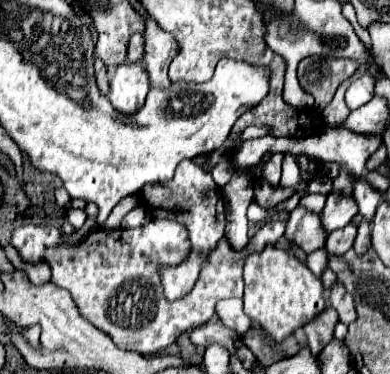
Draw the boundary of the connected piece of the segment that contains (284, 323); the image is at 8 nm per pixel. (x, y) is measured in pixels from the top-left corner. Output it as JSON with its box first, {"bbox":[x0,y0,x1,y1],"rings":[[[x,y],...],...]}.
{"bbox":[244,245,326,341],"rings":[[[272,245],[262,249],[262,253],[248,255],[244,263],[244,285],[244,313],[258,321],[276,341],[304,327],[326,307],[322,281],[292,253],[288,255],[288,251]]]}

